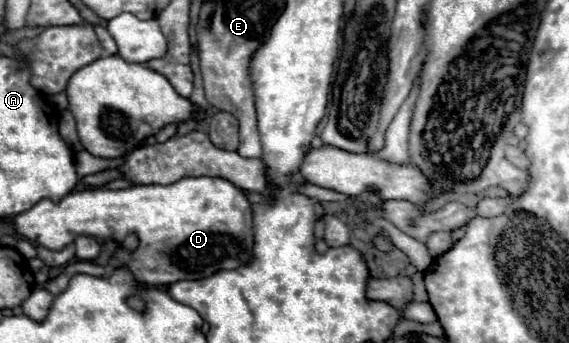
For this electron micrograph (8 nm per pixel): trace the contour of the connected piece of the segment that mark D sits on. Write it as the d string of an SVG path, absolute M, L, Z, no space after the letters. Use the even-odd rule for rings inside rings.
M186 177L172 185L132 185L128 189L84 189L68 193L62 201L54 203L50 199L42 199L32 209L16 215L16 231L24 235L28 241L44 245L48 249L62 249L72 243L78 235L90 235L98 241L114 239L118 249L110 259L112 267L128 265L134 273L136 281L146 285L172 285L182 279L204 279L214 275L216 271L228 271L242 267L252 261L254 251L254 223L252 223L252 203L242 189L234 183L228 183L220 177ZM128 233L136 233L140 239L140 247L134 253L128 253L122 247L122 241Z

